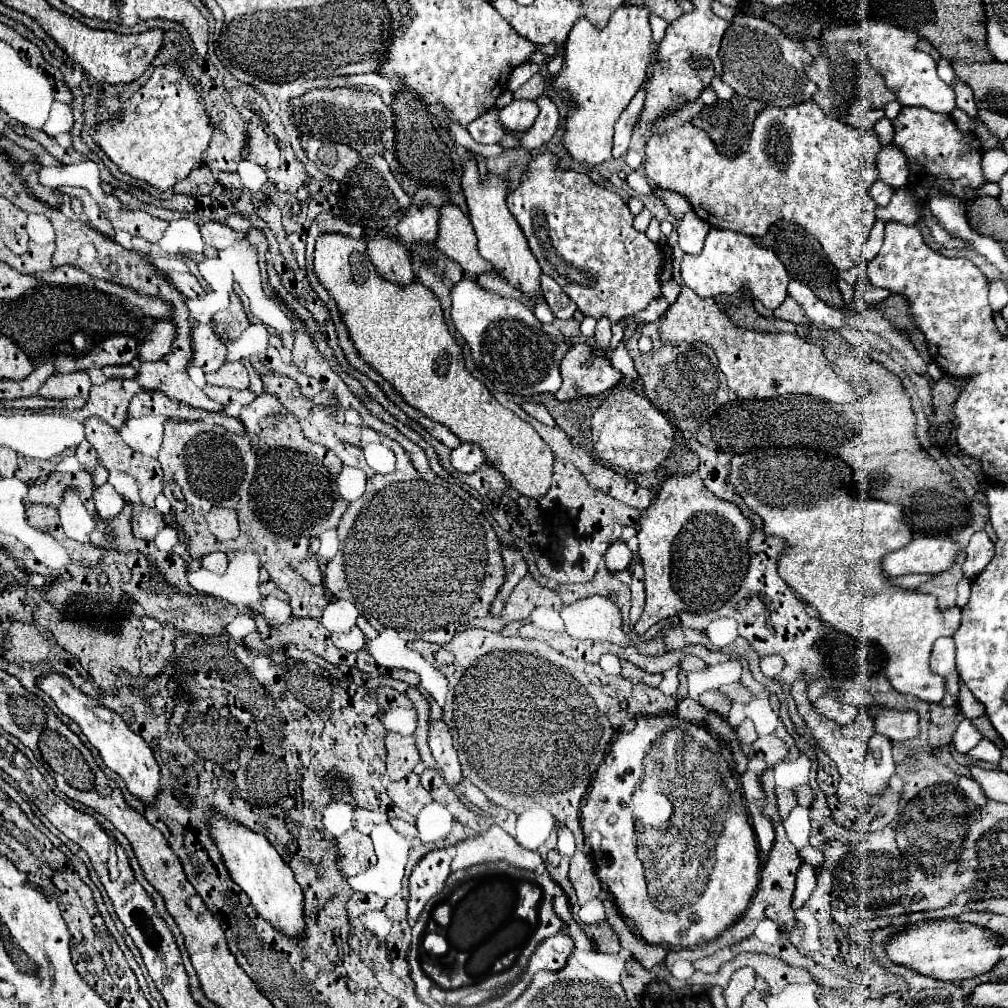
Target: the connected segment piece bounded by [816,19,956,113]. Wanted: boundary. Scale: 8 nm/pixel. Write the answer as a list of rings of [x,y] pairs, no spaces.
[[[872,19],[872,21],[850,21],[850,23],[832,23],[826,33],[820,33],[818,37],[820,47],[828,47],[830,43],[844,43],[844,41],[862,41],[866,47],[868,63],[872,69],[884,75],[884,81],[890,91],[896,93],[896,99],[900,105],[920,105],[930,111],[940,111],[940,113],[950,113],[956,103],[954,103],[954,89],[946,85],[938,73],[936,73],[936,61],[932,55],[918,51],[918,41],[920,37],[916,31],[902,29],[898,25],[890,25],[886,19]]]

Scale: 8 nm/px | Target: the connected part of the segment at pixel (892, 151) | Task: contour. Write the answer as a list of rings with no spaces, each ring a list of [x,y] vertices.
[[[894,143],[886,145],[880,149],[878,157],[876,157],[876,165],[878,165],[878,179],[882,179],[884,183],[892,185],[892,187],[904,187],[908,183],[908,163],[906,163],[906,155],[902,155],[902,151],[898,151],[898,147],[894,147]]]

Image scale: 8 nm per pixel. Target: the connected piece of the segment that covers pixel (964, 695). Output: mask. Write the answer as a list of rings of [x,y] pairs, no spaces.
[[[960,681],[958,707],[964,713],[964,717],[968,717],[968,719],[976,719],[976,717],[984,715],[984,707],[978,703],[978,699],[972,695],[972,691],[968,691],[968,687],[962,681]]]

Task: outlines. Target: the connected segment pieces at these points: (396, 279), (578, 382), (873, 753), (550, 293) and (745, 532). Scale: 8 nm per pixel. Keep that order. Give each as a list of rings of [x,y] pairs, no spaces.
[[[380,233],[368,239],[368,255],[372,263],[376,265],[378,273],[386,277],[392,283],[398,285],[408,285],[412,283],[412,261],[410,253],[402,243],[398,243],[394,237]]]
[[[586,343],[574,345],[564,355],[560,363],[560,373],[564,381],[556,393],[558,399],[600,395],[612,389],[622,379],[622,373],[614,369],[604,355],[592,353],[592,347]]]
[[[876,733],[870,739],[868,753],[864,757],[862,791],[866,791],[870,795],[880,793],[888,785],[892,775],[894,775],[894,759],[892,759],[890,739]]]
[[[542,273],[540,277],[540,285],[542,285],[542,295],[546,299],[546,303],[550,305],[552,313],[558,319],[568,319],[572,317],[572,313],[576,311],[574,301],[562,291],[562,287],[558,287],[558,283],[554,283],[554,279],[550,279],[548,275]]]
[[[674,475],[668,477],[654,497],[650,507],[640,513],[640,559],[644,567],[644,587],[646,587],[646,607],[636,623],[636,633],[646,633],[654,623],[672,617],[680,611],[690,613],[708,613],[720,609],[726,599],[734,597],[742,579],[746,577],[750,563],[748,541],[754,531],[754,523],[738,509],[734,503],[724,503],[716,495],[710,495],[706,487],[702,487],[702,479],[698,475]]]

